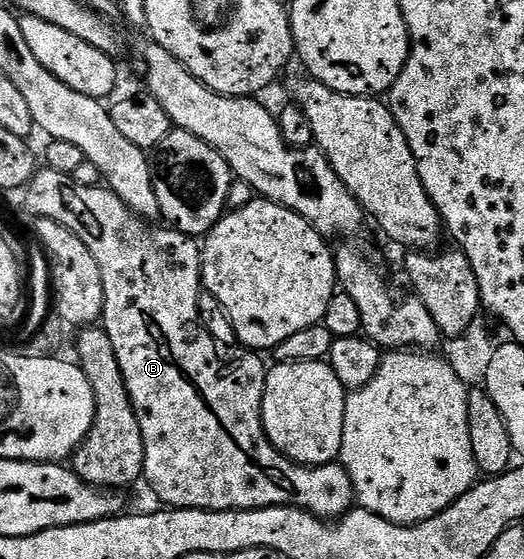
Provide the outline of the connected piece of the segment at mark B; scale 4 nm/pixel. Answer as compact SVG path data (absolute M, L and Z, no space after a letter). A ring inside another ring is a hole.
M45 168L39 169L34 178L28 183L24 190L26 195L26 206L34 213L35 219L47 218L48 220L56 220L56 224L64 224L64 228L68 228L68 232L76 232L76 236L80 236L80 240L84 240L84 245L88 248L88 252L92 252L93 258L96 259L96 264L100 264L100 280L102 281L102 287L104 288L104 308L102 309L102 316L100 319L101 325L104 327L108 340L112 340L112 348L116 352L116 360L120 364L120 372L124 376L124 384L128 388L128 396L130 397L130 403L134 409L134 415L136 420L140 424L140 432L142 433L142 439L144 440L144 468L142 473L144 475L144 482L154 489L154 494L159 498L159 503L165 504L170 508L177 508L180 510L263 510L266 506L278 506L278 486L286 486L286 490L302 490L302 486L306 486L306 490L310 490L310 474L314 474L314 486L334 486L334 490L330 490L330 494L322 494L322 498L326 498L326 502L322 502L322 519L334 520L339 516L346 513L351 509L352 503L346 499L346 486L350 482L350 477L346 469L340 464L331 464L329 466L299 466L298 463L293 462L290 458L285 458L284 455L278 451L273 444L271 444L269 438L266 436L266 429L262 427L262 397L264 396L264 384L266 383L266 371L268 369L267 363L262 363L257 353L252 350L243 348L241 345L233 344L234 346L225 346L222 342L217 342L204 327L198 323L198 293L203 293L204 287L202 284L202 252L199 243L195 241L191 235L181 234L179 230L173 228L165 228L161 230L160 227L154 226L158 224L151 224L149 221L143 220L136 214L131 214L130 209L125 206L118 195L113 190L107 188L105 185L99 184L92 187L84 187L81 184L73 182L71 175L61 174L55 170L47 170ZM278 474L294 474L294 486L290 486L290 482L278 482Z

